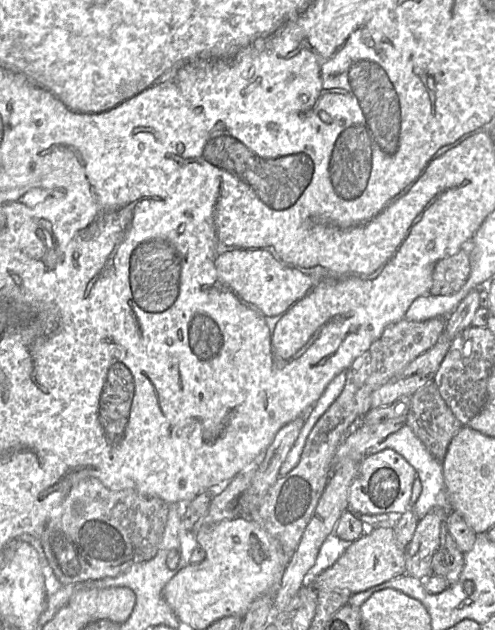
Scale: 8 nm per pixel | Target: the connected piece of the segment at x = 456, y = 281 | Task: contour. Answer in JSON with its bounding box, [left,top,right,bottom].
[431,247,471,296]

